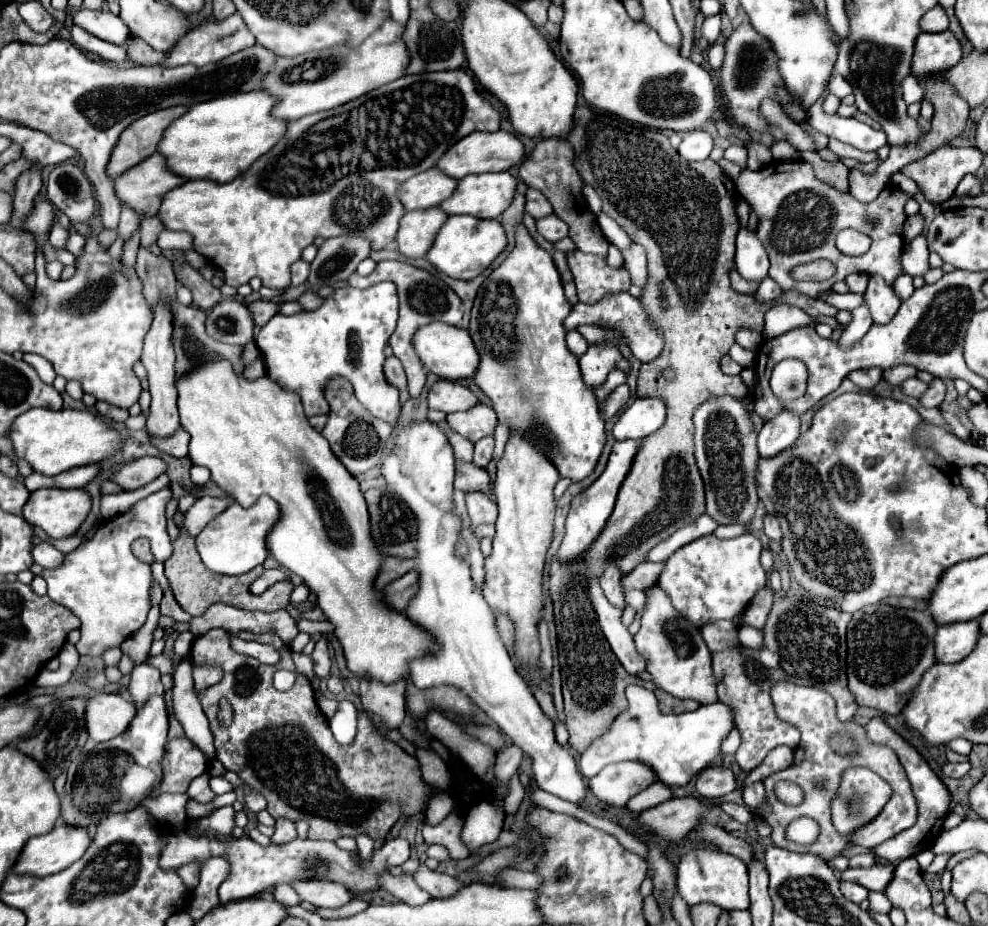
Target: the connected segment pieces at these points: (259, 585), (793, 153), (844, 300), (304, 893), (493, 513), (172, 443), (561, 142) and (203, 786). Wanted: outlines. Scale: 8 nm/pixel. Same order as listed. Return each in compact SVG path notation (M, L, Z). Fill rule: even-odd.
M267 569L267 571L263 571L263 575L251 585L251 593L261 595L269 585L273 585L273 583L277 583L277 581L285 581L285 579L289 579L289 577L287 577L287 573L285 573L283 569Z
M773 141L771 151L773 151L773 157L775 157L777 161L795 161L795 159L801 159L799 151L797 151L793 145L785 143L785 141L779 141L779 143Z
M827 291L827 293L819 295L819 299L823 299L825 303L829 301L833 307L837 307L837 309L847 309L847 311L853 311L853 309L857 309L857 307L863 303L863 295L857 295L857 293L839 295L839 293Z
M313 879L313 881L293 881L291 887L297 891L301 901L313 903L317 907L341 907L351 901L351 893L341 883Z
M467 493L467 511L471 517L471 527L497 521L497 505L487 493Z
M179 429L173 437L165 439L151 439L151 443L159 449L165 451L173 457L187 457L187 445L189 445L189 435L185 429Z
M567 137L545 139L545 141L537 143L537 155L531 155L523 161L523 165L519 169L519 177L529 187L541 191L547 197L547 201L555 209L553 213L569 225L569 237L573 239L573 243L577 245L579 251L607 257L609 241L605 241L605 235L603 235L601 227L597 225L597 217L591 213L587 199L583 197L583 179L575 171L573 159L575 159L575 151L573 151L571 143L567 141Z
M207 771L203 775L199 775L197 779L193 779L187 795L189 795L189 799L195 799L199 803L209 803L215 799L215 793L209 787L209 773Z

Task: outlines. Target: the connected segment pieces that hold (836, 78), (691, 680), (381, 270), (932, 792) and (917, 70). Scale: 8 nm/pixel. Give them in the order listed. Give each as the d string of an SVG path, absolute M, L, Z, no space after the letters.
M837 73L831 77L829 89L831 89L831 93L833 93L833 95L837 95L837 97L841 97L841 99L843 99L845 95L849 95L849 93L851 93L851 85L849 85L841 75L837 75Z
M659 585L653 587L647 599L641 629L635 635L635 647L645 657L647 673L651 675L653 683L665 693L679 699L695 699L701 705L717 701L717 679L711 669L711 651L707 649L701 631L689 621L681 619Z
M379 261L375 271L367 277L361 277L357 273L353 273L347 283L349 285L375 285L381 281L393 281L397 285L397 295L399 295L399 321L397 321L397 329L389 339L389 345L395 353L395 357L403 363L405 373L407 373L407 381L409 381L409 395L411 397L419 397L425 385L425 371L423 365L417 357L417 353L413 351L411 339L415 335L415 331L421 325L427 325L431 321L445 321L449 325L457 325L461 323L461 299L457 297L457 293L449 287L443 285L443 281L419 267L413 267L409 263L401 263L401 261Z
M875 717L875 719L871 719L871 721L867 723L867 735L869 735L869 739L871 739L873 743L889 745L889 747L897 753L897 757L899 757L903 769L907 771L907 777L911 783L913 793L915 793L917 805L919 805L919 819L917 819L917 823L915 823L913 827L909 827L907 831L897 833L895 837L887 839L885 843L881 843L881 845L877 845L877 847L873 849L877 857L881 857L881 859L885 859L885 861L891 861L891 863L899 863L901 859L913 857L913 855L917 855L919 851L925 851L925 849L931 849L931 847L933 847L937 835L941 833L943 819L945 819L945 815L949 813L951 793L949 793L949 789L945 787L945 783L939 779L939 775L937 775L937 773L929 767L929 763L923 759L923 755L921 755L913 745L909 745L899 733L895 733L881 717Z
M951 31L921 33L915 43L913 75L933 75L947 71L961 61L961 43Z

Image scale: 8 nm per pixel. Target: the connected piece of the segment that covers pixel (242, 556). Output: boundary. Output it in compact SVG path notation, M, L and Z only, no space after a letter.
M261 497L257 503L249 509L241 507L239 503L233 503L227 507L221 515L217 515L199 535L197 535L197 551L201 555L201 561L209 571L221 573L221 575L243 575L251 571L253 567L261 565L267 555L267 533L277 523L281 511L277 503L271 497Z

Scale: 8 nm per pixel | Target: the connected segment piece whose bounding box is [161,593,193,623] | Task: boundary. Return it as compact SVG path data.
M163 593L163 599L161 599L161 615L169 615L175 621L183 621L183 623L189 623L193 619L189 613L185 613L179 607L179 603L173 597L173 593Z

